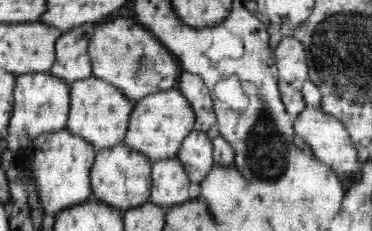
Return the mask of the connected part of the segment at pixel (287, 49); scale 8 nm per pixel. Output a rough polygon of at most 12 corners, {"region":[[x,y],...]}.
{"region":[[282,37],[274,53],[279,78],[309,78],[305,47]]}

